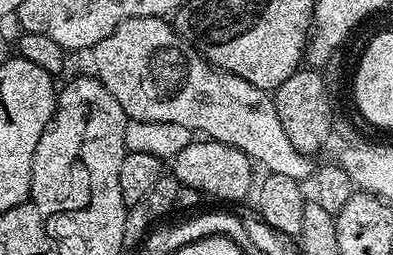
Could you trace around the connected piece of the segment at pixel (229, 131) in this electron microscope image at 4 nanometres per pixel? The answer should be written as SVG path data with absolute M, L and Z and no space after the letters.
M161 16L128 18L92 49L92 56L98 80L110 91L112 98L120 102L130 120L176 122L176 126L188 126L191 133L240 149L255 165L263 164L267 173L284 174L299 182L313 177L316 164L310 161L313 159L307 153L296 150L292 142L288 142L288 134L284 134L284 126L280 126L276 114L273 95L265 88L257 88L244 78L209 64L169 19Z

